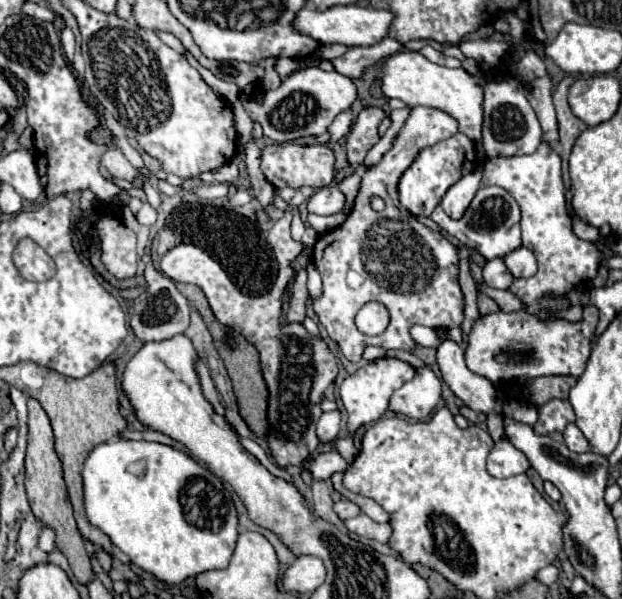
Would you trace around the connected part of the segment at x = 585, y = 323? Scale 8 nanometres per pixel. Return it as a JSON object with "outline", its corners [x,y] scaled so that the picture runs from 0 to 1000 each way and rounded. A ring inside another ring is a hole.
{"outline":[[[950,508],[941,511],[937,518],[937,534],[934,538],[912,538],[912,534],[867,534],[841,518],[834,521],[796,521],[770,531],[760,541],[760,551],[754,554],[754,574],[748,581],[748,604],[754,618],[767,628],[777,628],[796,641],[802,638],[831,638],[838,641],[841,634],[863,631],[863,628],[883,628],[883,624],[912,624],[931,631],[941,618],[950,574],[957,568],[957,548],[963,538],[963,518]],[[805,584],[825,584],[825,588],[854,588],[850,601],[841,608],[815,604],[802,608],[796,604],[796,591]]]}

